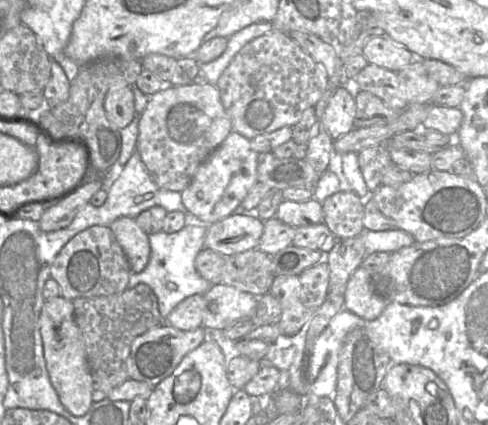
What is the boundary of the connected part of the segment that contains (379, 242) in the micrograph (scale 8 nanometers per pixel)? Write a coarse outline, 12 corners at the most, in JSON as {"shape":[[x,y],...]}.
{"shape":[[400,229],[363,230],[367,254],[393,253],[416,242]]}

